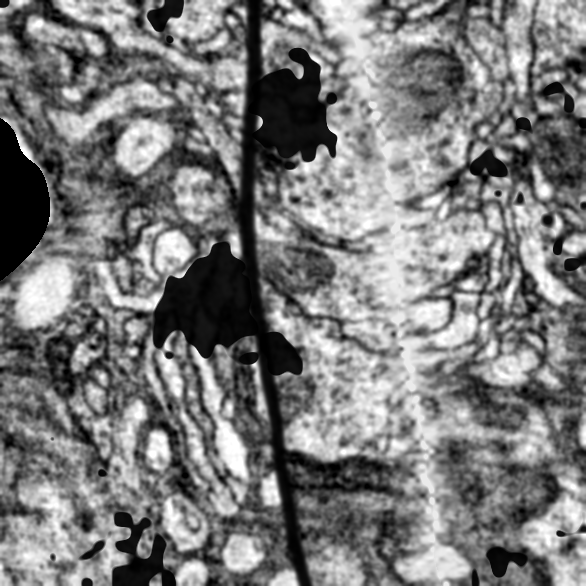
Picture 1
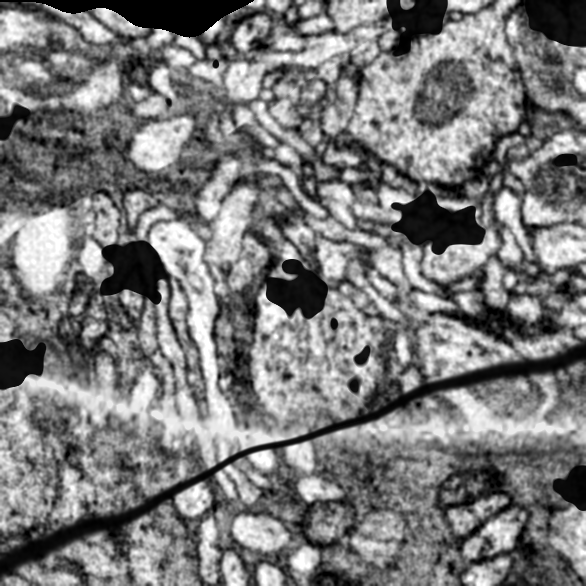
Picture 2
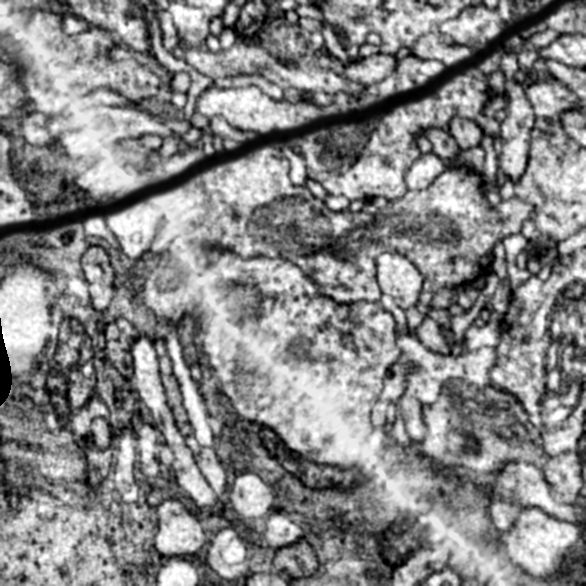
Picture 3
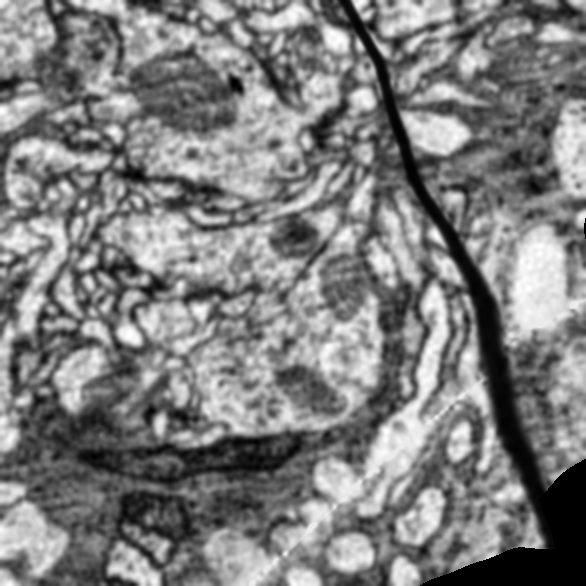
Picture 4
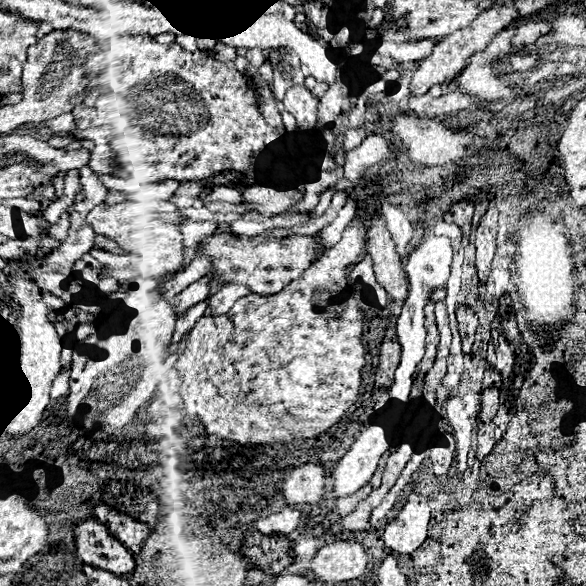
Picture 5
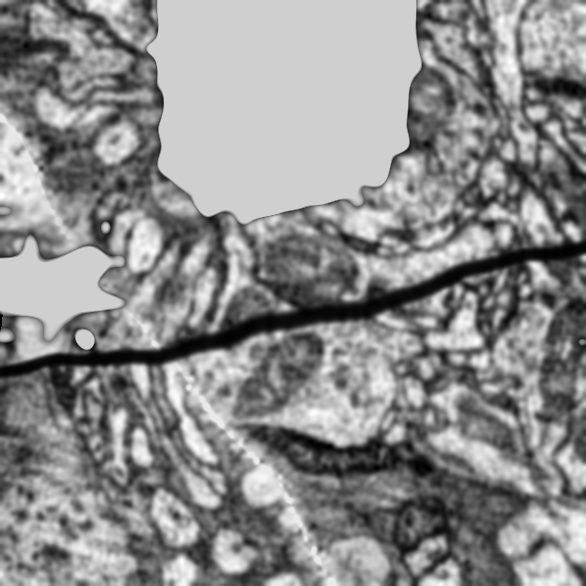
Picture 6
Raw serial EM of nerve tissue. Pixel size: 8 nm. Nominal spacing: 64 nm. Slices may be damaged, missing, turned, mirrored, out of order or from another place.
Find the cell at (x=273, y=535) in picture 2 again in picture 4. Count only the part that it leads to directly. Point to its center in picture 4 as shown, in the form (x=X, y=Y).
(x=352, y=553)

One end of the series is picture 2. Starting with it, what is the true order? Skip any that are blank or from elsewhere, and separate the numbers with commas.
2, 5, 4, 1, 6, 3

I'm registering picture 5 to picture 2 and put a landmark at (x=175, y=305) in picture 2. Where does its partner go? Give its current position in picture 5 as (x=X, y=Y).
(x=432, y=325)

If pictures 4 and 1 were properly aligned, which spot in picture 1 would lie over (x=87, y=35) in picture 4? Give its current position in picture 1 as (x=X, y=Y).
(x=507, y=20)

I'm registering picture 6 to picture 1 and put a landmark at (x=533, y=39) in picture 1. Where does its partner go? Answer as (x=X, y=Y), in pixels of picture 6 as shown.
(x=522, y=66)

